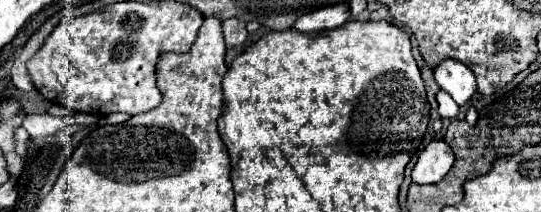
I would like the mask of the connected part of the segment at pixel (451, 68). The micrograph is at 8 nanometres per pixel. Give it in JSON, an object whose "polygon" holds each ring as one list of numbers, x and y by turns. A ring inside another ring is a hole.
{"polygon":[[447,59,441,65,437,65,435,79,437,79,439,87,443,91,447,91,459,105,469,103,477,91,473,71,455,59]]}

